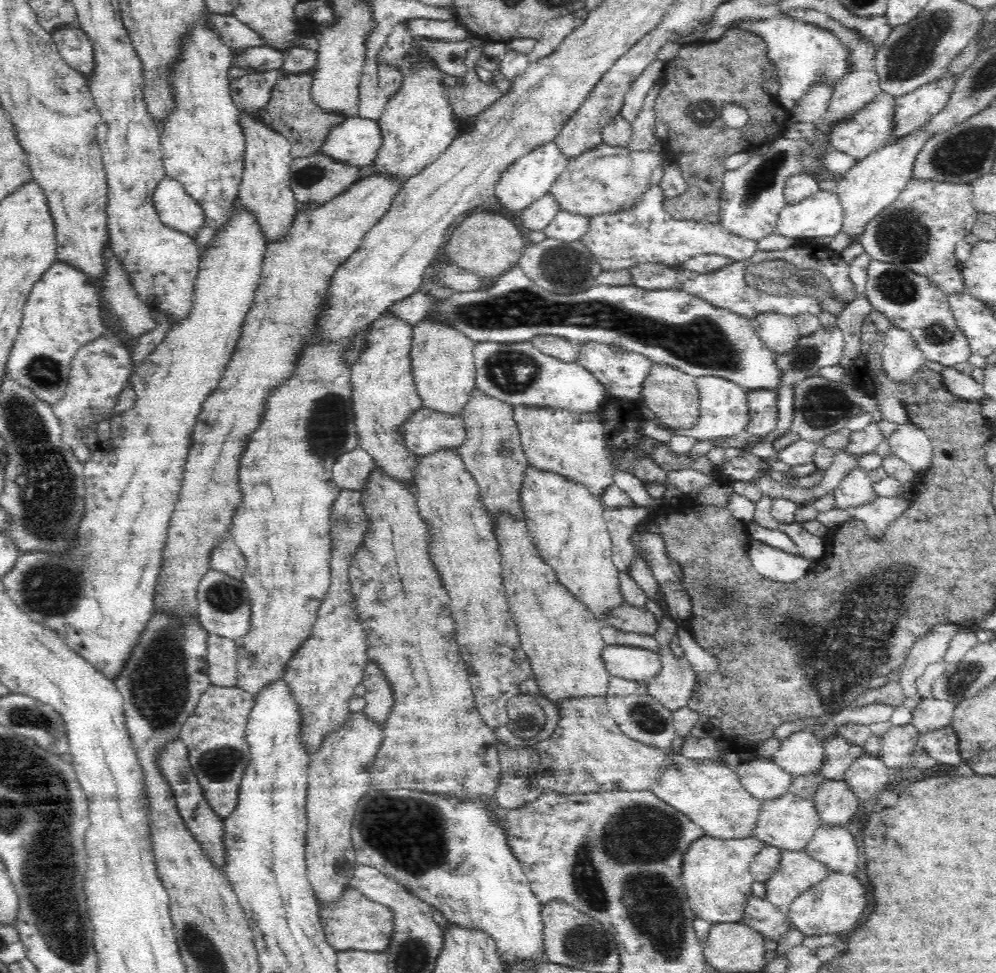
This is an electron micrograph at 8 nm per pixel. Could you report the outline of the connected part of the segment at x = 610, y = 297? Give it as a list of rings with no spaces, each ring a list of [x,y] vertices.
[[[517,264],[515,268],[509,269],[508,272],[502,274],[502,276],[498,278],[498,282],[494,283],[494,286],[492,286],[492,288],[488,288],[488,290],[456,293],[450,292],[448,296],[445,296],[442,298],[442,300],[440,300],[440,297],[437,297],[430,292],[424,292],[424,290],[420,289],[413,294],[410,294],[410,296],[406,296],[405,298],[402,298],[402,300],[394,302],[394,304],[390,305],[386,311],[388,315],[402,320],[402,322],[410,325],[412,328],[419,326],[423,321],[426,320],[452,327],[452,329],[456,329],[457,332],[462,332],[462,334],[468,337],[468,339],[473,340],[475,343],[486,341],[493,343],[523,343],[535,339],[536,336],[552,336],[568,340],[568,342],[575,345],[584,345],[585,343],[590,342],[600,343],[602,345],[606,344],[608,346],[612,344],[620,344],[628,351],[647,356],[652,362],[676,368],[676,370],[680,370],[680,372],[683,372],[694,379],[702,376],[717,376],[718,378],[729,380],[730,382],[745,388],[747,391],[777,391],[780,387],[780,382],[782,382],[782,369],[780,369],[780,367],[778,367],[778,363],[776,363],[776,354],[767,346],[764,346],[764,344],[761,342],[761,339],[757,336],[755,329],[752,327],[751,319],[738,316],[737,314],[732,314],[731,312],[724,311],[724,309],[713,308],[712,305],[708,305],[707,303],[704,303],[704,301],[696,299],[691,295],[686,295],[686,293],[682,291],[654,291],[645,290],[637,287],[636,285],[606,286],[597,284],[593,288],[580,291],[578,293],[558,295],[546,291],[532,283],[532,280],[528,279],[528,276],[524,274]]]

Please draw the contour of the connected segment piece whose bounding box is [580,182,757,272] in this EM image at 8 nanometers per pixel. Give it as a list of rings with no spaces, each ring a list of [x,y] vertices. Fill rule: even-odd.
[[[650,182],[648,188],[630,208],[605,212],[589,217],[581,243],[605,272],[619,272],[640,265],[664,265],[681,267],[698,255],[722,254],[735,261],[748,260],[757,251],[757,241],[728,235],[719,224],[676,220],[665,207],[667,198],[660,185]]]

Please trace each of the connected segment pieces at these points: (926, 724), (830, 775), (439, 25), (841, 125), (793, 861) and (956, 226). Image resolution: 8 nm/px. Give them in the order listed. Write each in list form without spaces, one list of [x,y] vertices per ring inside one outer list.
[[[934,697],[924,699],[913,710],[912,724],[920,734],[932,732],[951,724],[956,704]]]
[[[841,736],[829,737],[824,741],[824,760],[818,774],[825,780],[843,780],[848,768],[864,751],[862,746],[851,744]]]
[[[417,18],[405,21],[405,27],[415,37],[430,39],[464,40],[470,33],[455,18],[450,20],[430,20]]]
[[[880,93],[872,102],[865,104],[845,119],[832,123],[827,130],[827,146],[838,152],[849,154],[852,158],[862,160],[874,150],[880,149],[894,128],[895,99]]]
[[[781,849],[780,856],[773,876],[765,883],[764,898],[788,917],[792,901],[825,880],[831,871],[806,849]]]
[[[910,179],[898,200],[868,224],[860,243],[873,260],[905,265],[928,278],[944,297],[967,292],[961,264],[956,259],[956,244],[964,241],[977,221],[979,212],[971,203],[971,183]]]

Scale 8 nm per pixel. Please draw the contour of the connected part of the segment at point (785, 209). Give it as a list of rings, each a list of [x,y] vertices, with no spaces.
[[[820,189],[798,204],[786,203],[778,213],[776,230],[780,236],[799,243],[814,238],[828,238],[836,236],[842,228],[842,209],[835,192]]]

